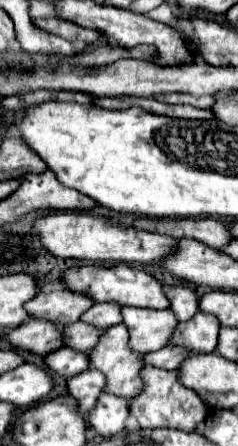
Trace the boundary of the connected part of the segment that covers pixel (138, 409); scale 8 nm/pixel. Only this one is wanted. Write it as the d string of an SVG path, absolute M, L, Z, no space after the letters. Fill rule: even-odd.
M144 366L144 392L132 398L132 414L142 428L178 428L196 430L208 416L208 404L192 390L180 382L178 370L164 370L158 366Z

